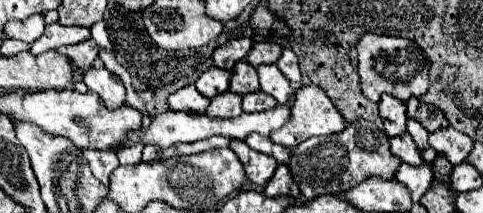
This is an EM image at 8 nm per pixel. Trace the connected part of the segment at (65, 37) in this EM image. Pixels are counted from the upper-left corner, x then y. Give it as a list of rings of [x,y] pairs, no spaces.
[[[60,23],[46,25],[46,31],[40,39],[36,39],[30,47],[34,55],[40,55],[50,49],[58,49],[62,45],[74,45],[78,41],[86,41],[90,37],[88,27],[62,27]]]

